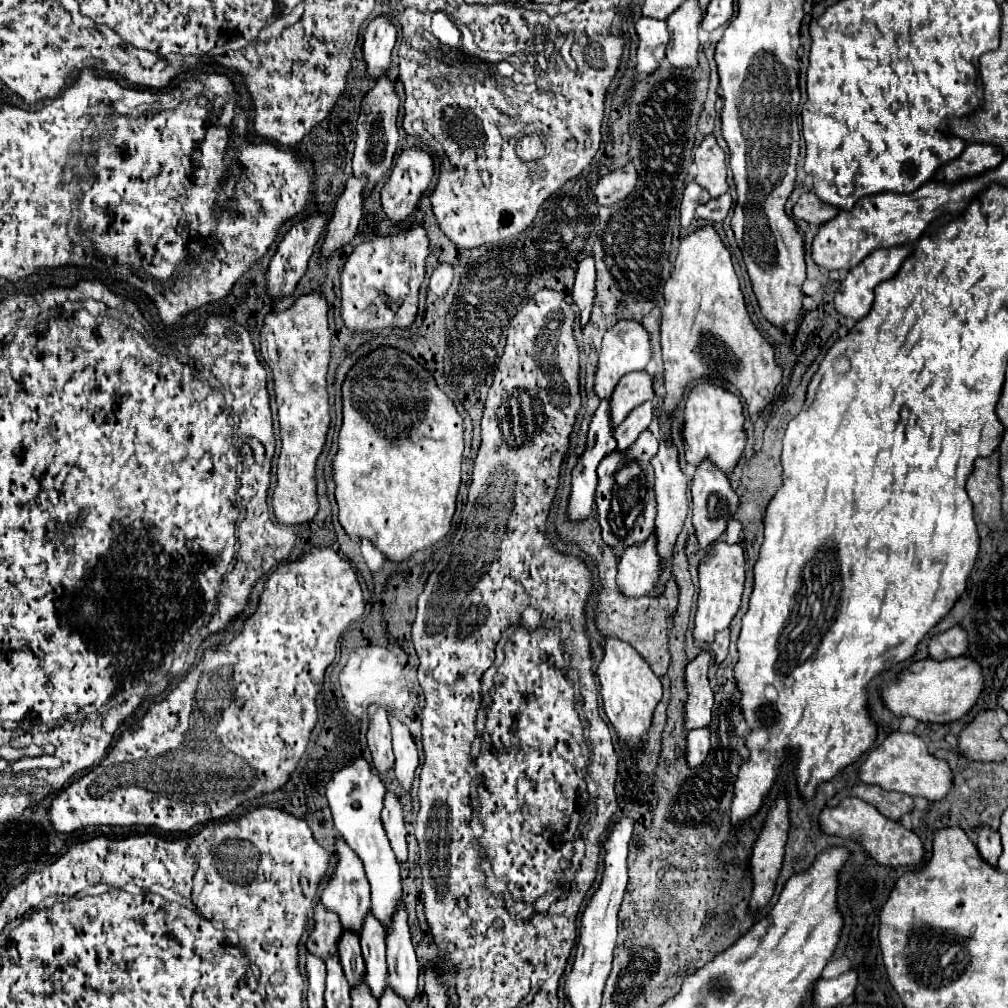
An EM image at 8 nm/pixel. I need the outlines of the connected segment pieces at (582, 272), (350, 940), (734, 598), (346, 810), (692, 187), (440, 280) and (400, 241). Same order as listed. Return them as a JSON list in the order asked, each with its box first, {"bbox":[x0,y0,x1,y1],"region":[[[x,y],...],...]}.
[{"bbox":[573,256,595,326],"region":[[[589,256],[579,262],[577,276],[575,276],[575,286],[573,286],[573,300],[579,308],[581,314],[581,326],[585,326],[591,318],[591,308],[595,300],[595,260]]]},{"bbox":[339,932,365,986],"region":[[[343,932],[339,940],[339,960],[349,986],[359,986],[365,976],[365,962],[361,956],[359,936],[351,936],[351,932]]]},{"bbox":[693,540,745,646],"region":[[[717,540],[717,544],[713,544],[707,556],[699,562],[699,600],[693,628],[693,636],[699,646],[709,646],[713,642],[715,632],[731,624],[731,620],[739,610],[743,588],[745,588],[745,550],[741,548],[741,544],[727,544],[723,540]]]},{"bbox":[325,758,403,930],"region":[[[359,758],[351,766],[333,774],[325,792],[333,812],[333,822],[337,832],[343,836],[347,846],[353,848],[353,852],[361,858],[365,866],[365,874],[371,884],[373,916],[387,930],[393,920],[395,908],[401,904],[403,886],[401,886],[399,862],[395,860],[395,854],[389,846],[387,834],[383,832],[383,824],[381,824],[381,810],[383,810],[383,796],[385,796],[385,786],[381,782],[381,776],[363,758]]]},{"bbox":[681,182,709,226],"region":[[[691,182],[685,192],[683,192],[683,200],[681,200],[681,224],[689,226],[695,218],[695,208],[699,204],[705,204],[709,200],[709,192],[705,188],[701,188],[699,184]]]},{"bbox":[429,264,453,298],"region":[[[441,264],[441,266],[433,272],[431,282],[429,282],[429,288],[431,288],[431,292],[435,292],[439,298],[443,298],[443,296],[447,294],[447,290],[449,290],[451,282],[453,282],[453,268],[451,268],[449,264]]]},{"bbox":[341,224,427,336],"region":[[[415,224],[407,232],[373,238],[353,250],[341,272],[341,320],[353,336],[385,328],[409,330],[413,326],[419,310],[419,286],[425,280],[427,246],[425,230]]]}]

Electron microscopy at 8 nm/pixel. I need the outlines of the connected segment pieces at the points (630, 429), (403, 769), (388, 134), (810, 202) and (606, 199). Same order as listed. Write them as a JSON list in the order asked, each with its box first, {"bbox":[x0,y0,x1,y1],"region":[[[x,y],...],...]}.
[{"bbox":[615,402,653,450],"region":[[[643,402],[615,428],[617,450],[625,450],[627,446],[631,446],[639,438],[639,434],[651,424],[651,420],[653,420],[653,402]]]},{"bbox":[391,718,419,792],"region":[[[391,718],[391,730],[393,730],[393,752],[395,752],[395,776],[405,792],[409,792],[411,782],[415,778],[415,770],[419,764],[415,742],[407,730],[407,726],[395,718]]]},{"bbox":[353,76,399,200],"region":[[[383,76],[379,84],[375,84],[363,98],[361,104],[361,116],[357,122],[357,140],[355,140],[355,154],[353,154],[353,176],[367,178],[367,184],[363,186],[363,200],[367,200],[375,188],[375,184],[391,172],[393,168],[393,156],[399,144],[397,134],[397,112],[399,112],[399,96],[389,80],[389,76]]]},{"bbox":[793,192,837,226],"region":[[[807,192],[803,194],[797,204],[793,206],[793,216],[797,220],[805,220],[809,224],[815,224],[815,226],[821,226],[825,222],[829,222],[831,218],[837,216],[837,208],[835,206],[829,206],[825,202],[821,202],[813,192]]]},{"bbox":[595,164,637,206],"region":[[[627,164],[619,170],[613,170],[597,182],[597,188],[595,188],[597,202],[601,206],[611,206],[615,202],[621,202],[635,190],[635,184],[637,184],[635,166]]]}]

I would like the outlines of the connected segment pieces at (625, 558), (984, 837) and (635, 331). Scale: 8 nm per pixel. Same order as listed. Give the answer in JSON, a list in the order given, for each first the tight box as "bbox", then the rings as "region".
[{"bbox":[617,532,663,596],"region":[[[651,532],[645,542],[629,546],[623,552],[617,572],[619,590],[625,596],[649,594],[659,584],[661,566],[663,558],[657,552],[657,536]]]},{"bbox":[977,828,1001,868],"region":[[[979,828],[977,830],[977,850],[991,864],[997,868],[997,858],[1001,856],[1001,840],[997,832],[991,832],[991,828]]]},{"bbox":[595,320,653,398],"region":[[[619,320],[613,328],[609,328],[603,336],[603,346],[599,354],[599,366],[595,374],[595,394],[599,398],[611,396],[615,384],[627,374],[635,370],[645,370],[647,362],[651,360],[653,350],[651,350],[651,336],[645,330],[645,326],[637,320]]]}]

